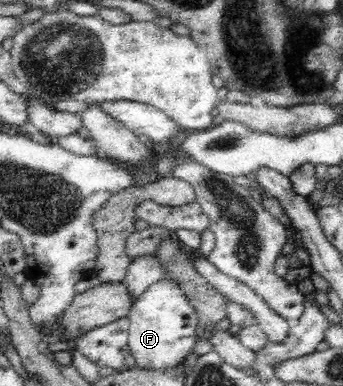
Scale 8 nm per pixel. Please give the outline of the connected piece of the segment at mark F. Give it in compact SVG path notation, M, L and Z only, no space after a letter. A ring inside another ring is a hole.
M163 278L147 288L129 309L130 321L128 346L134 366L146 370L173 368L182 364L190 354L201 357L213 352L214 347L206 338L197 338L198 317L194 306L182 293L177 283Z

